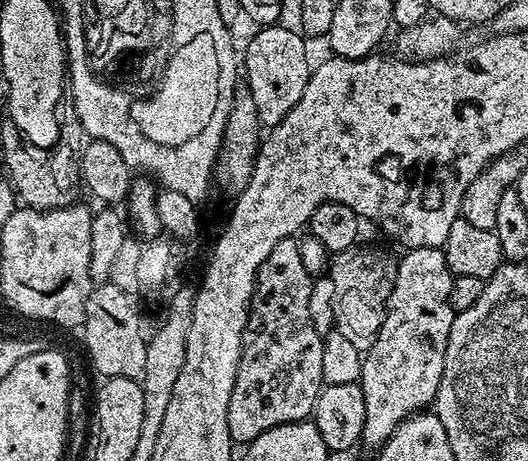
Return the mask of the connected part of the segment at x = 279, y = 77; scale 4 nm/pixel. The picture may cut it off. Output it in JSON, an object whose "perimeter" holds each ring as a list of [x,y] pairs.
{"perimeter":[[[280,24],[260,27],[257,34],[242,53],[242,77],[246,87],[254,99],[254,111],[258,111],[261,126],[271,127],[282,123],[290,111],[294,111],[294,103],[302,99],[302,91],[306,91],[310,64],[308,65],[308,49],[305,38],[294,34]]]}

